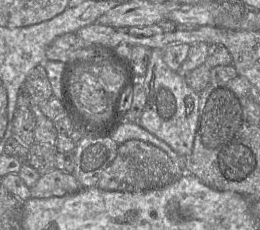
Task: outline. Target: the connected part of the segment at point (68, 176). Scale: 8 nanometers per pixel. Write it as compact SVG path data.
M57 168L41 175L38 182L30 188L32 198L46 199L63 197L81 190L81 185L72 173Z

